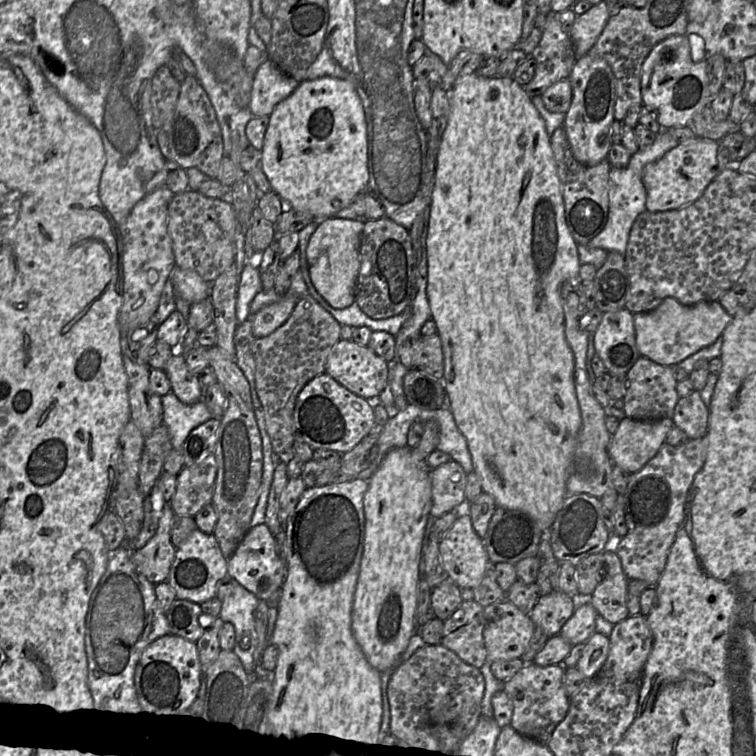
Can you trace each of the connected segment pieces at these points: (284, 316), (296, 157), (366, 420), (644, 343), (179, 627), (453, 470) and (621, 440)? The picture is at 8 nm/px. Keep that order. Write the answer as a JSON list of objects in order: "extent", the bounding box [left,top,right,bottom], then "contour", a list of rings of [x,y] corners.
[{"extent":[251,294,299,338],"contour":[[[285,294],[281,300],[270,304],[251,315],[252,333],[255,338],[262,338],[273,333],[286,322],[295,308],[299,297]]]},{"extent":[261,76,368,225],"contour":[[[324,76],[314,80],[303,80],[293,93],[279,102],[270,115],[270,123],[265,133],[264,145],[261,149],[261,168],[270,182],[273,192],[280,199],[288,200],[293,209],[311,213],[319,225],[328,218],[334,218],[342,209],[349,207],[352,200],[368,185],[368,134],[367,121],[362,101],[355,89],[355,86],[348,80]]]},{"extent":[294,372,375,454],"contour":[[[325,372],[310,380],[297,396],[294,408],[294,440],[308,444],[313,450],[325,449],[344,454],[365,438],[375,425],[373,401],[349,391]]]},{"extent":[633,297,733,366],"contour":[[[672,297],[665,298],[651,311],[633,313],[633,317],[636,347],[640,356],[664,366],[677,365],[713,344],[733,319],[719,301],[700,301],[693,305],[684,305]]]},{"extent":[166,598,203,642],"contour":[[[176,598],[166,613],[171,634],[196,642],[203,633],[200,626],[201,615],[200,604]]]},{"extent":[430,459,467,518],"contour":[[[451,459],[431,469],[430,480],[432,492],[430,515],[433,518],[467,507],[465,497],[467,474],[458,462]]]},{"extent":[608,417,674,474],"contour":[[[625,417],[611,435],[608,447],[614,466],[630,474],[641,470],[659,451],[674,422],[672,418],[635,420]]]}]

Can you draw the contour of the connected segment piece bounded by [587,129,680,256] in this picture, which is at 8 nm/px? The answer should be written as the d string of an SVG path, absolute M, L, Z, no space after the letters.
M662 129L650 146L640 148L635 154L632 154L626 167L611 167L609 173L610 192L607 222L601 232L588 242L587 245L589 247L602 248L606 251L617 251L625 256L632 225L638 215L646 211L647 193L642 181L643 169L647 164L661 158L679 143L668 130Z

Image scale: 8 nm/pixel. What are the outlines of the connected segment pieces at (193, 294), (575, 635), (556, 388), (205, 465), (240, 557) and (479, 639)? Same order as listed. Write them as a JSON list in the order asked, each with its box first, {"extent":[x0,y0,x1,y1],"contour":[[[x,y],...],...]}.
[{"extent":[170,266,212,304],"contour":[[[175,266],[170,279],[175,295],[190,304],[210,298],[212,282],[204,280],[193,270]]]},{"extent":[560,602,598,645],"contour":[[[590,602],[579,604],[563,626],[560,635],[571,645],[585,644],[595,633],[598,613]]]},{"extent":[426,73,582,534],"contour":[[[471,73],[457,80],[448,93],[450,112],[436,156],[426,237],[427,298],[431,318],[435,321],[442,344],[444,375],[441,380],[449,397],[449,409],[467,441],[474,471],[481,481],[483,491],[494,498],[497,507],[516,510],[529,516],[545,534],[548,534],[568,495],[566,482],[582,425],[574,381],[574,354],[565,338],[564,309],[560,292],[565,281],[578,279],[581,266],[578,244],[566,224],[561,182],[545,122],[524,88],[513,77],[482,77]]]},{"extent":[169,455,217,517],"contour":[[[214,455],[183,467],[177,475],[176,491],[169,502],[175,515],[194,517],[204,506],[212,503],[217,471]]]},{"extent":[228,524,285,607],"contour":[[[265,524],[250,528],[239,543],[233,555],[228,559],[228,575],[254,594],[264,600],[270,607],[278,607],[281,588],[285,579],[285,566],[278,554],[275,537]]]},{"extent":[441,600,486,669],"contour":[[[474,600],[463,601],[443,623],[441,645],[454,652],[463,662],[480,669],[486,662],[483,640],[483,607]]]}]

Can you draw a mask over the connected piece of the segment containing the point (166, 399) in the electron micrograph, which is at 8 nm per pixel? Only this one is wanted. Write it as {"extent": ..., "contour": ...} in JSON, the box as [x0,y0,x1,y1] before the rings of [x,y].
{"extent":[161,392,213,450],"contour":[[[173,392],[161,397],[163,424],[167,427],[173,449],[181,450],[189,433],[213,418],[203,396],[193,404],[182,403]]]}

